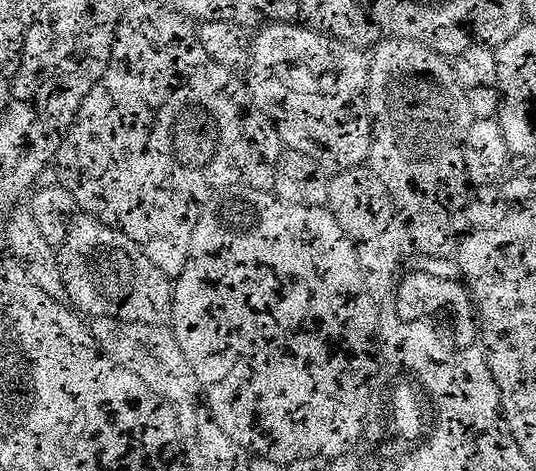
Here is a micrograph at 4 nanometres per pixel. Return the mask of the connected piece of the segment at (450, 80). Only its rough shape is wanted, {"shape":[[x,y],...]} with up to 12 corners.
{"shape":[[384,35],[367,58],[366,167],[413,250],[468,229],[474,118],[445,54]]}

